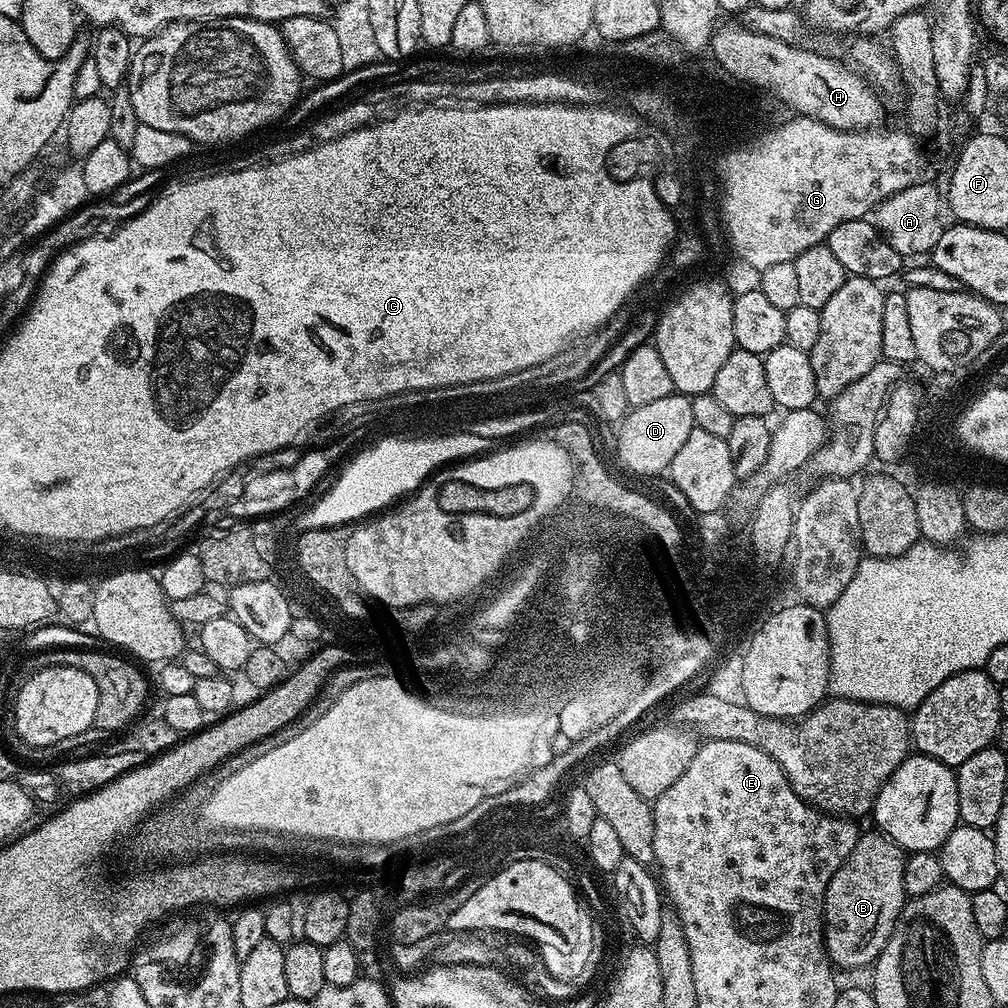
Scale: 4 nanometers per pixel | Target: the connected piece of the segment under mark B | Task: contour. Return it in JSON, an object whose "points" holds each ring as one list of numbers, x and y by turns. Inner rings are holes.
{"points":[[871,831,857,839,850,858,830,878,824,891,822,935,828,959,837,969,867,969,892,936,892,927,906,903,902,886,906,853,887,836]]}

